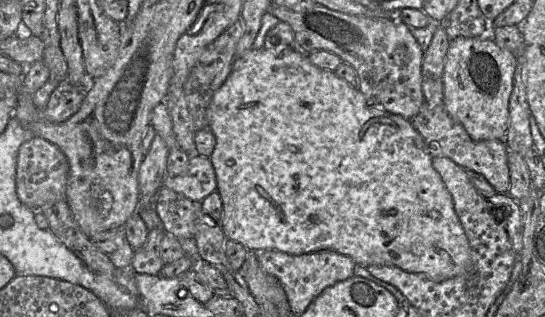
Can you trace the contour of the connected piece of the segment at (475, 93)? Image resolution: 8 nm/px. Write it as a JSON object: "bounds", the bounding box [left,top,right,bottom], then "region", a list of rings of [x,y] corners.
{"bounds":[443,34,518,141],"region":[[[489,34],[481,37],[475,38],[466,38],[466,37],[457,37],[449,42],[449,48],[447,56],[445,59],[444,70],[443,70],[443,103],[447,113],[452,119],[460,123],[468,135],[474,141],[483,141],[483,140],[505,140],[507,130],[509,128],[509,99],[514,84],[514,73],[517,67],[517,56],[518,53],[510,52],[506,49],[500,48]]]}

